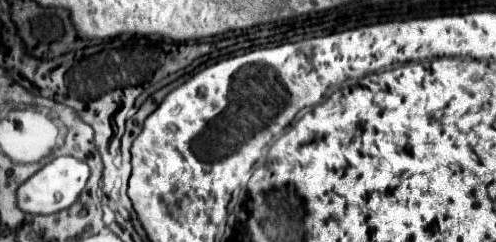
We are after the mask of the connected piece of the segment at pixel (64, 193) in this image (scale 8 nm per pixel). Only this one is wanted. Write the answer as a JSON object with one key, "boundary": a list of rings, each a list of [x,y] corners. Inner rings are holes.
{"boundary":[[[72,156],[54,158],[42,170],[38,170],[34,176],[30,176],[26,182],[20,184],[16,204],[26,214],[54,214],[54,212],[66,210],[70,208],[70,204],[76,202],[88,176],[90,176],[90,168],[82,160],[72,158]]]}

